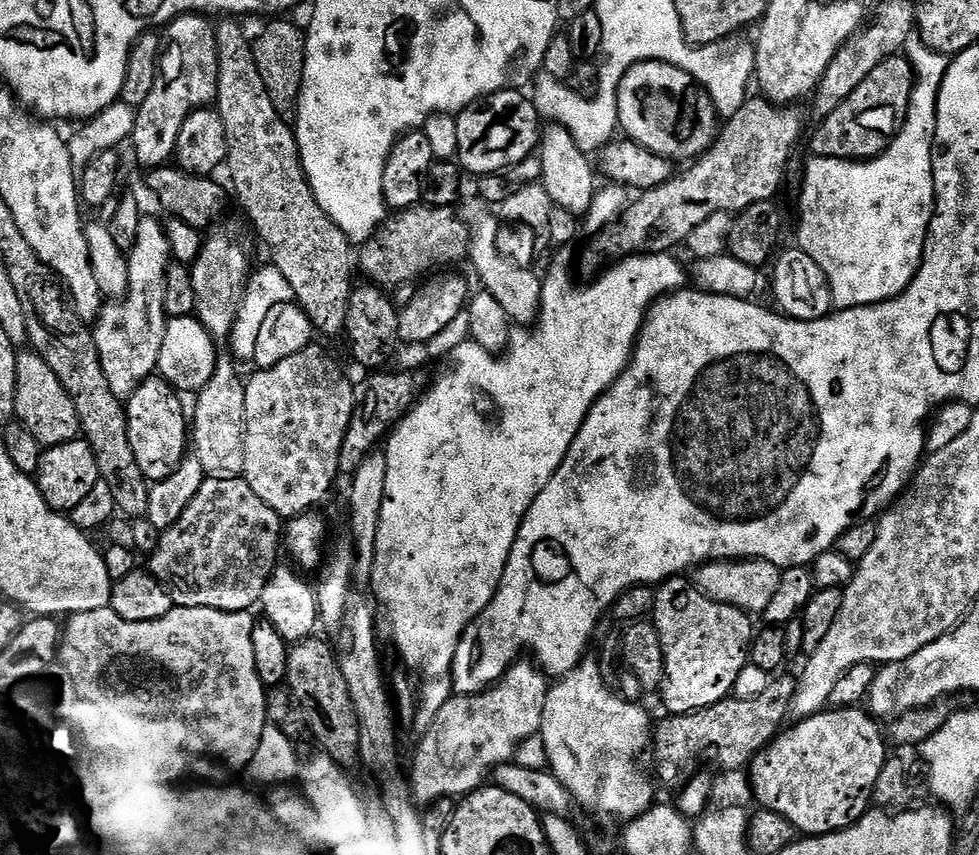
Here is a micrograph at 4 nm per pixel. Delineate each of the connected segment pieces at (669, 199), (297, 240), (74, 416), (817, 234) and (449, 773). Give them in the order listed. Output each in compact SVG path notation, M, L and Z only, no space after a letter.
M750 98L742 106L742 110L731 113L727 117L728 125L719 129L718 135L712 141L712 147L699 157L685 172L677 171L669 180L662 182L662 186L645 188L640 196L631 201L619 217L605 223L600 232L588 244L588 249L580 256L580 268L584 272L596 274L609 262L619 262L626 256L637 254L651 254L654 252L671 253L672 248L683 245L694 234L699 223L706 222L710 214L730 212L739 214L758 202L776 200L776 191L784 184L784 175L788 172L788 163L800 144L800 135L804 132L804 116L799 107L774 104L767 98Z
M224 18L221 24L215 25L216 45L218 46L218 90L215 107L220 107L218 118L224 123L224 133L228 136L227 167L232 167L232 184L240 195L241 204L248 210L266 247L272 251L271 263L286 276L295 303L303 308L312 320L313 329L325 332L328 336L336 336L348 326L348 311L354 281L354 244L347 234L333 222L322 210L318 198L308 181L308 175L300 161L300 147L296 141L293 125L274 106L270 98L270 90L266 90L266 82L262 82L262 70L258 70L258 62L254 58L253 41L248 40L239 19Z
M36 350L21 351L16 357L16 414L15 419L30 431L42 446L61 444L81 435L80 411L66 386L51 365Z
M916 34L906 42L904 52L916 72L916 85L906 122L887 150L870 160L835 160L812 156L804 168L804 185L800 188L798 247L807 252L825 272L832 288L832 302L837 309L857 308L894 299L907 290L924 261L924 243L928 240L928 227L936 213L932 162L936 150L938 94L942 90L950 60L943 52L934 51Z
M525 658L517 659L516 663L504 673L495 684L477 691L475 694L456 694L446 701L442 710L427 725L424 737L416 748L416 780L414 788L423 800L440 800L443 796L456 795L463 797L469 792L475 792L485 783L484 775L495 764L515 757L517 749L528 736L541 731L544 722L544 707L548 701L549 677L543 667L531 664Z

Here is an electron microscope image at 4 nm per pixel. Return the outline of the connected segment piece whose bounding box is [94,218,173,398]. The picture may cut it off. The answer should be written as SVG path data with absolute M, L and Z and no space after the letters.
M145 218L138 226L136 244L127 257L130 266L128 295L105 303L94 321L96 349L106 380L110 382L110 390L114 390L114 394L121 398L132 396L140 383L149 379L158 369L158 354L162 350L168 324L164 311L164 287L168 265L173 259L165 225Z

